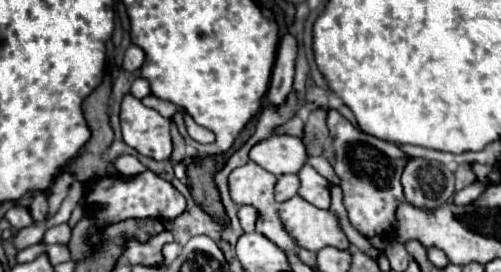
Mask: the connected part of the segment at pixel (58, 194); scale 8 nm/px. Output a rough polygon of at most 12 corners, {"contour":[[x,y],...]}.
{"contour":[[63,172],[47,192],[49,216],[59,210],[67,196],[73,174]]}

